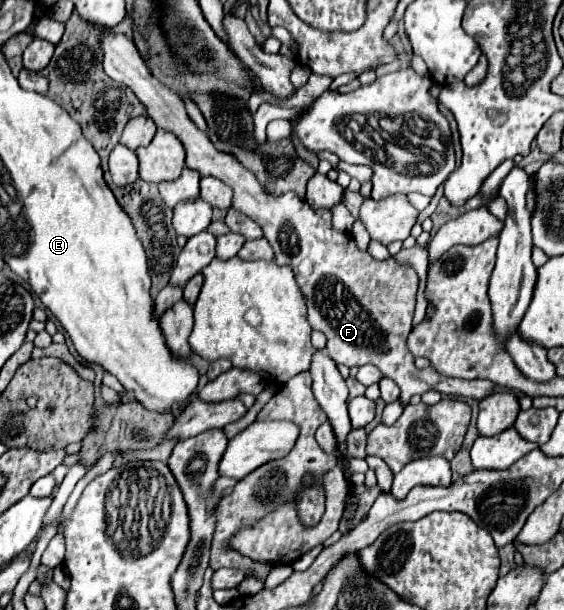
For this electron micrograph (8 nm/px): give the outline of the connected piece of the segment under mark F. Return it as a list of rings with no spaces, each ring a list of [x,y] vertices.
[[[105,36],[103,52],[105,74],[129,86],[145,104],[149,118],[153,118],[159,128],[173,132],[181,140],[187,152],[187,166],[201,172],[201,176],[211,174],[229,184],[233,188],[231,206],[263,228],[263,234],[275,252],[275,264],[293,268],[295,280],[307,302],[307,320],[313,330],[327,336],[325,350],[337,364],[345,364],[349,368],[363,364],[377,366],[401,388],[401,398],[405,400],[403,406],[409,404],[413,394],[423,394],[427,390],[439,390],[447,396],[471,396],[475,400],[493,394],[495,384],[489,380],[443,378],[435,370],[415,368],[413,356],[409,356],[405,344],[419,290],[419,276],[413,268],[397,264],[393,258],[377,262],[371,254],[361,252],[351,234],[333,230],[329,210],[313,210],[293,192],[277,198],[263,192],[261,184],[247,168],[243,168],[231,154],[213,148],[209,136],[189,120],[183,100],[151,76],[137,46],[127,36]]]

